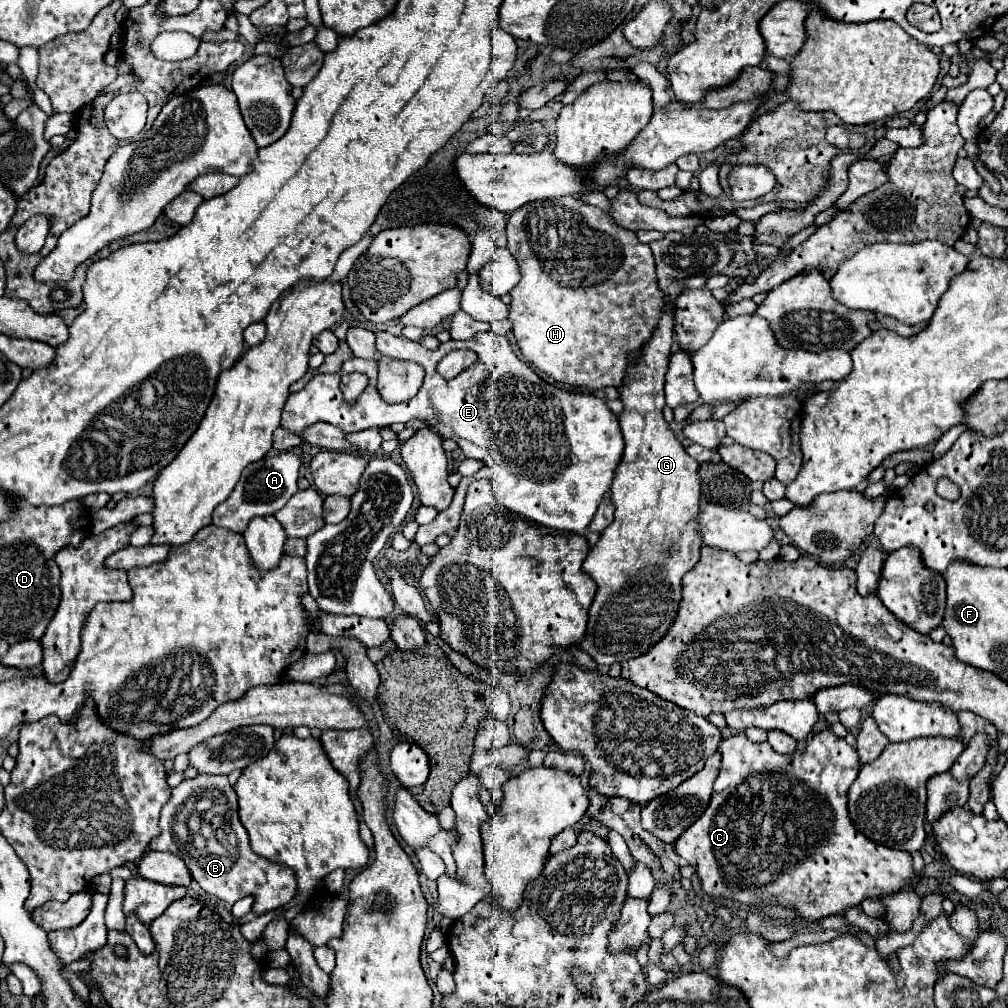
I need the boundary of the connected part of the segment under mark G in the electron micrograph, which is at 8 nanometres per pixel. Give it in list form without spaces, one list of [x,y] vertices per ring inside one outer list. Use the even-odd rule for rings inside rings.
[[[664,313],[654,335],[648,343],[644,343],[644,355],[640,361],[626,371],[624,383],[620,387],[620,399],[624,403],[624,411],[618,417],[620,429],[624,435],[624,453],[622,461],[616,467],[612,479],[612,501],[614,501],[614,521],[600,533],[598,543],[590,549],[582,569],[596,581],[598,593],[590,607],[590,621],[586,629],[586,637],[580,647],[596,661],[598,667],[610,667],[612,663],[622,663],[626,659],[634,659],[646,653],[654,643],[658,643],[672,621],[676,619],[676,611],[680,605],[680,589],[682,577],[698,563],[700,559],[700,535],[696,535],[696,511],[700,503],[700,479],[698,479],[698,463],[684,451],[678,443],[676,435],[668,427],[662,407],[664,401],[664,377],[672,353],[672,333],[674,319]]]

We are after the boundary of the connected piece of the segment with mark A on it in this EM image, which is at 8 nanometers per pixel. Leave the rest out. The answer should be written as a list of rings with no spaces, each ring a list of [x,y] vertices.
[[[282,451],[282,453],[276,453],[272,457],[264,457],[252,465],[248,465],[242,471],[242,477],[236,483],[230,497],[214,509],[212,523],[216,527],[226,527],[230,531],[244,533],[244,529],[252,517],[274,515],[298,491],[298,485],[296,485],[298,469],[300,469],[300,457],[290,451]]]

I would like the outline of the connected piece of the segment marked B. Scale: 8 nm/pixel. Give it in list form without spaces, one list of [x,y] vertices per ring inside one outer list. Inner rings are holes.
[[[196,775],[174,787],[172,797],[160,815],[160,835],[150,841],[150,849],[176,853],[190,869],[192,879],[198,881],[206,893],[228,905],[234,905],[248,895],[254,897],[256,911],[252,913],[256,915],[286,907],[298,895],[296,875],[290,867],[260,859],[250,849],[248,833],[238,819],[238,795],[224,775]],[[200,799],[210,799],[210,809]],[[204,823],[214,829],[214,839],[210,841],[216,841],[218,845],[210,845],[200,833]]]

